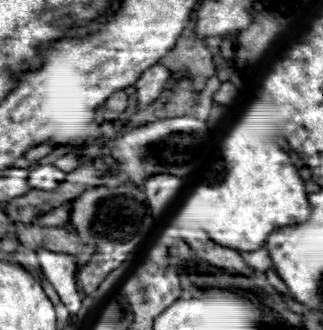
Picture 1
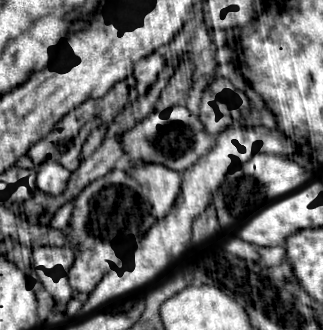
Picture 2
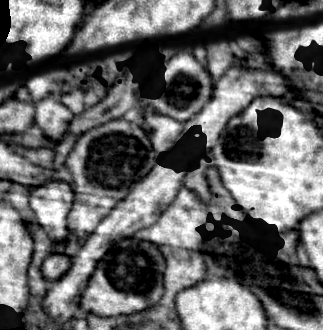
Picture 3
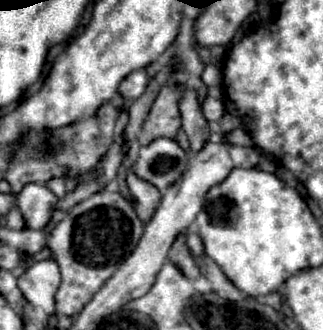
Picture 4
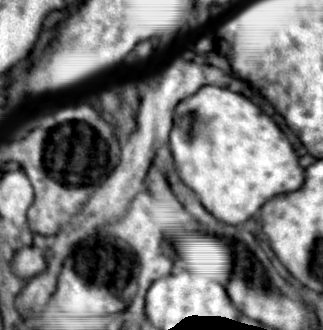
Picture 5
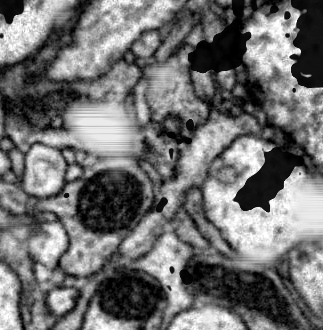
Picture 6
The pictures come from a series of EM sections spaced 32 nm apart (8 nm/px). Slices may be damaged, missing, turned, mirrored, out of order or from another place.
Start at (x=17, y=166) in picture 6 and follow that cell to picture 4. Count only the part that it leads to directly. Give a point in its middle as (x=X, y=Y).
(x=16, y=221)

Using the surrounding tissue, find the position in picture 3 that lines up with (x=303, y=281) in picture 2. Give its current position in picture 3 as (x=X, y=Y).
(x=320, y=271)

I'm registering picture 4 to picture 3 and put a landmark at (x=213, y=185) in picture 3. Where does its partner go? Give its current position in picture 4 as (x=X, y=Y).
(x=199, y=256)

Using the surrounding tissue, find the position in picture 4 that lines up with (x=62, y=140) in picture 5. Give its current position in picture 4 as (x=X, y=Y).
(x=90, y=224)

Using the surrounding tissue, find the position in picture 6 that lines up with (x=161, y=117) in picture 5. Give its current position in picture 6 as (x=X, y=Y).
(x=197, y=168)

